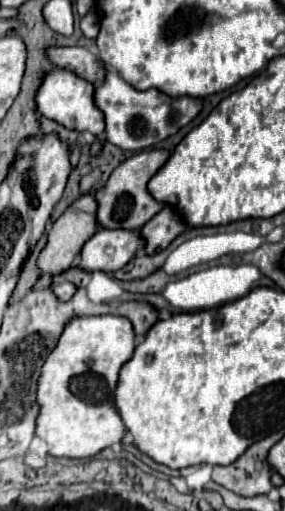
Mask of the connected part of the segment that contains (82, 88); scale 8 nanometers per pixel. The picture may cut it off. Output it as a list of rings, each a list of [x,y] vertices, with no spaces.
[[[56,69],[44,77],[44,83],[38,89],[36,95],[36,107],[38,113],[58,121],[60,125],[74,129],[74,131],[90,131],[92,135],[102,135],[102,111],[94,107],[94,85],[86,83],[84,79],[78,79],[72,71],[66,69]]]

